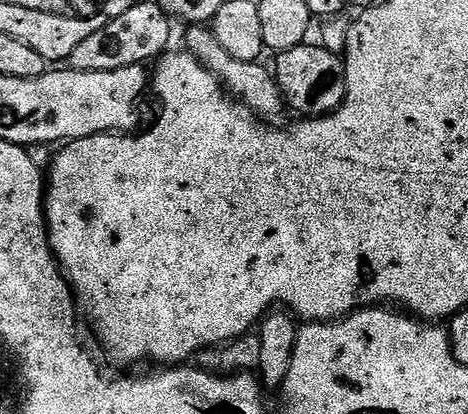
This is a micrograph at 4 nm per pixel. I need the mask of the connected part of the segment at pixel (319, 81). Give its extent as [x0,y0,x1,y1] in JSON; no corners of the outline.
[272,42,346,118]

